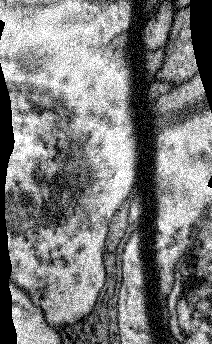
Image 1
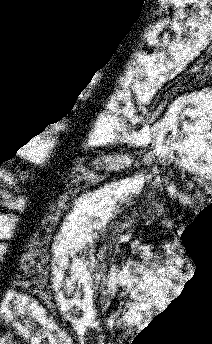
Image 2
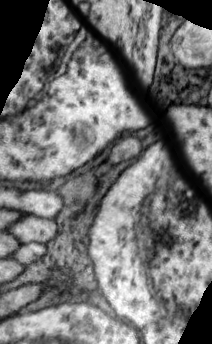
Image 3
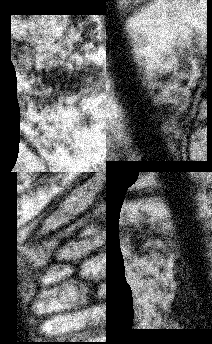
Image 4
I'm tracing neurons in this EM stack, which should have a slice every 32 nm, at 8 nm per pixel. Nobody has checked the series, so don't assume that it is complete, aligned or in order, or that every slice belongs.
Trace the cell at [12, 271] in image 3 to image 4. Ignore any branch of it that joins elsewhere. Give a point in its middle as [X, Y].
[89, 241]

